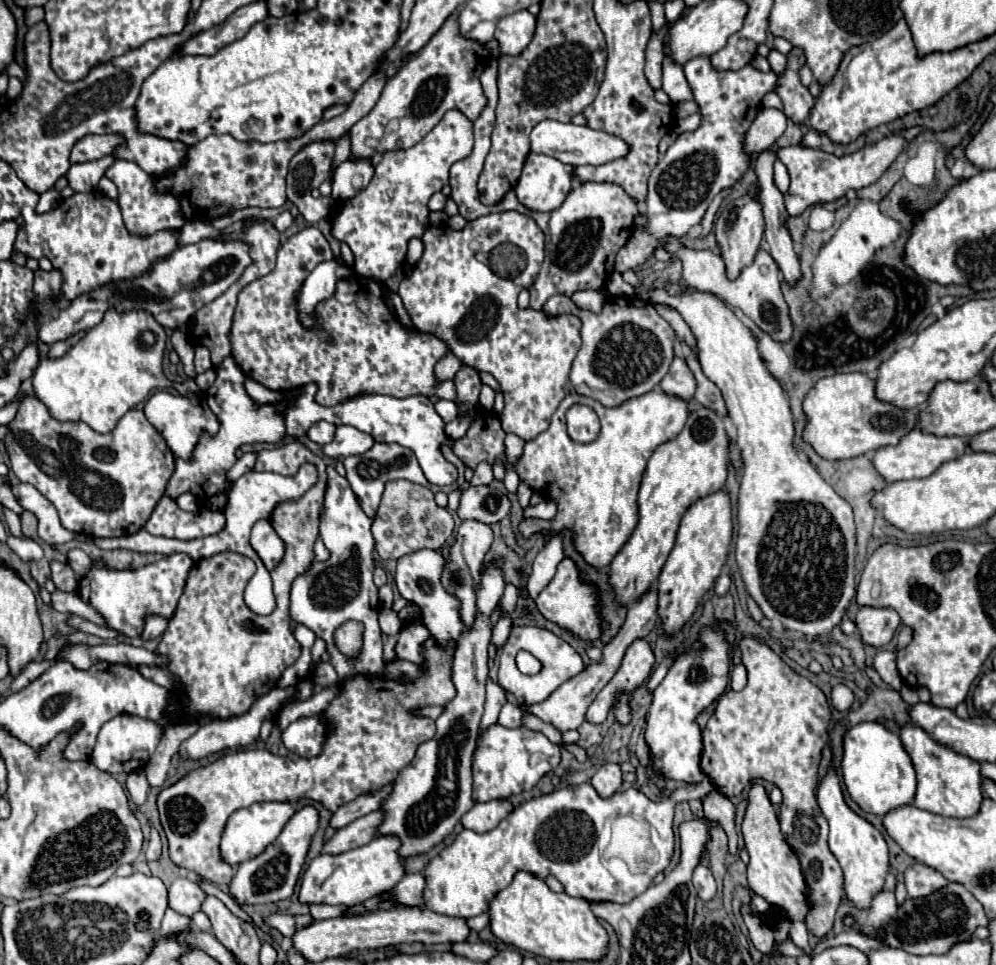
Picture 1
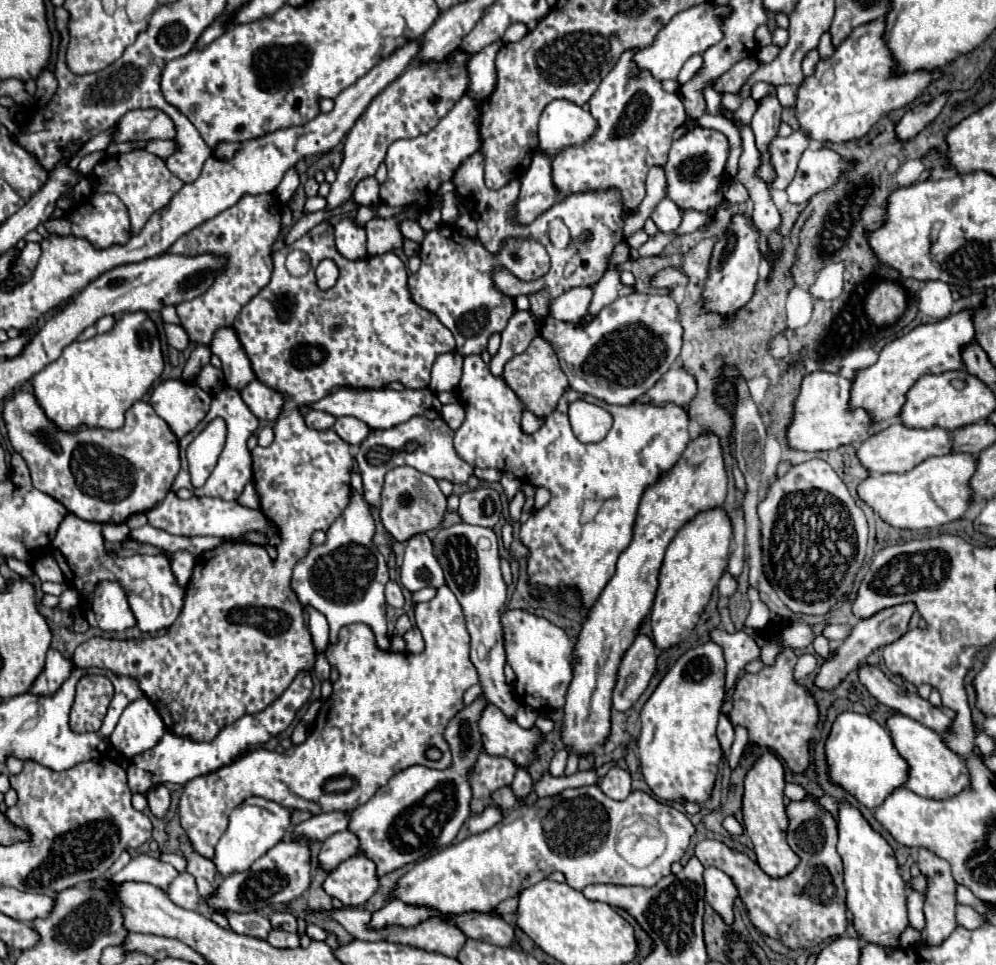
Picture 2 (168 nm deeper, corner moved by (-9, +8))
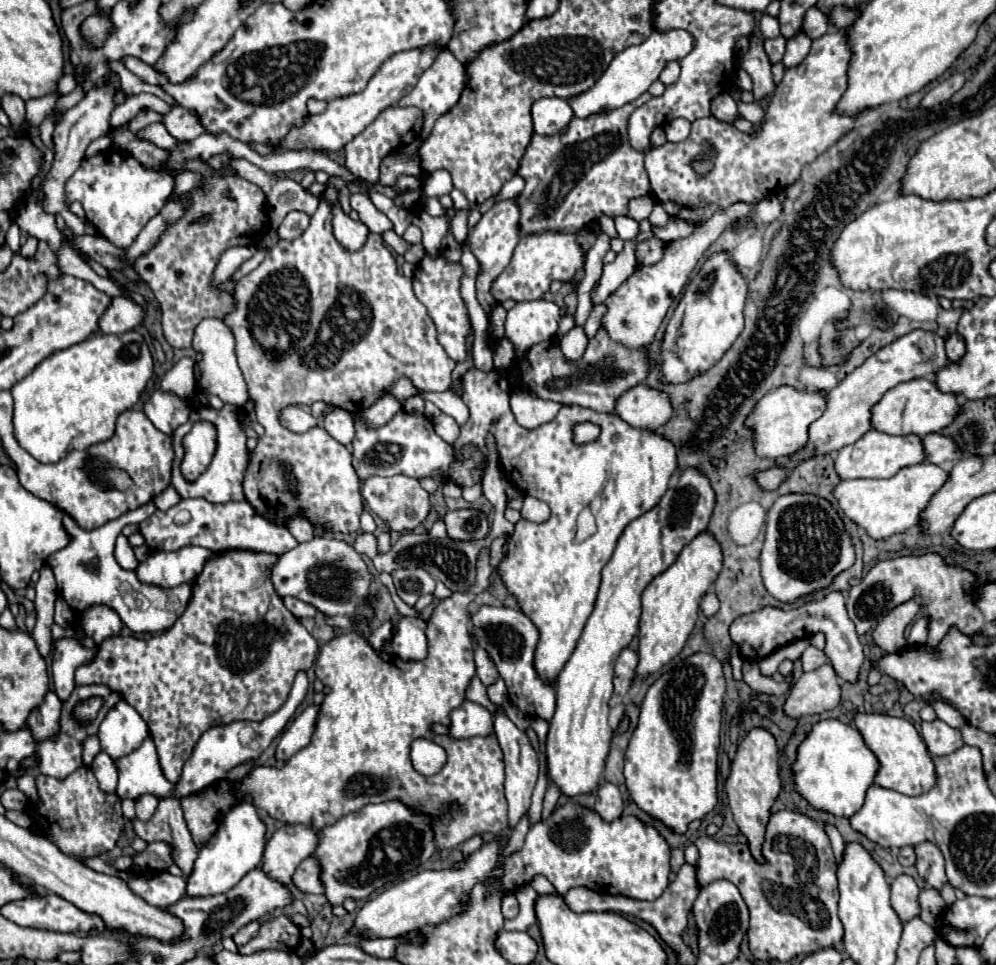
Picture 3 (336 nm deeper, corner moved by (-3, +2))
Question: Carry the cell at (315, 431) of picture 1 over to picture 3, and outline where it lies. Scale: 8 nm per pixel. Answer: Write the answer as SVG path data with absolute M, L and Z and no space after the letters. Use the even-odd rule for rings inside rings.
M286 406L280 410L280 424L292 432L306 432L316 426L318 420L298 406Z

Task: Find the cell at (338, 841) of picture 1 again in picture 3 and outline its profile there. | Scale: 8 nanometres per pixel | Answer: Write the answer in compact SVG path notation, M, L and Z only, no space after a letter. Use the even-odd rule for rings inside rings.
M314 858L300 862L296 872L292 874L292 882L304 894L324 894L324 888L320 884L320 864Z

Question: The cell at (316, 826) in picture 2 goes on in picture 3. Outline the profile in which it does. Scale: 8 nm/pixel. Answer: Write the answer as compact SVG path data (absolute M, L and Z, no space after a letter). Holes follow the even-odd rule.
M282 826L268 838L260 868L268 878L276 878L282 886L290 886L294 870L314 852L316 842L316 832L308 826Z

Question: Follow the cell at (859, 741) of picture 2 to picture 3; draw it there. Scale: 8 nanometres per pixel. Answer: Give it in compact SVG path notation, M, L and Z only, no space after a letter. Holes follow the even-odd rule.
M820 720L812 726L808 736L796 750L796 762L792 764L794 790L806 798L806 802L822 812L850 818L864 804L866 790L874 784L878 772L876 756L864 746L860 732L838 720Z

